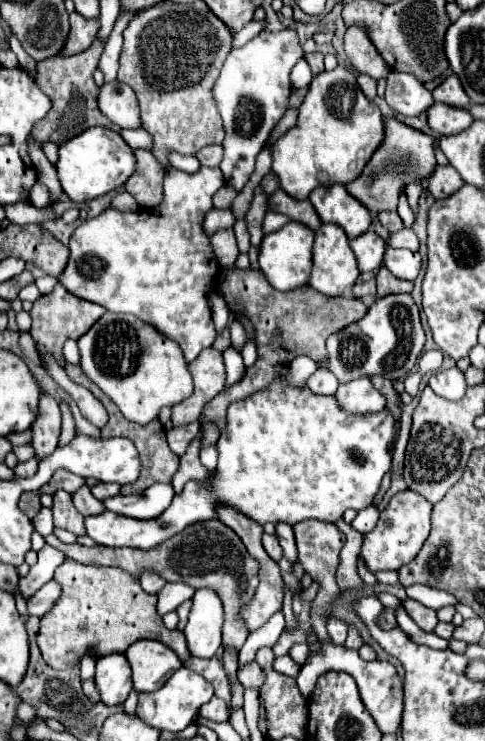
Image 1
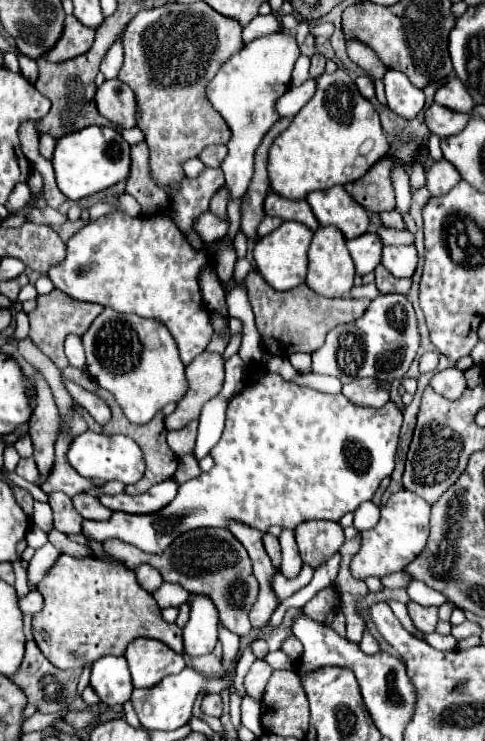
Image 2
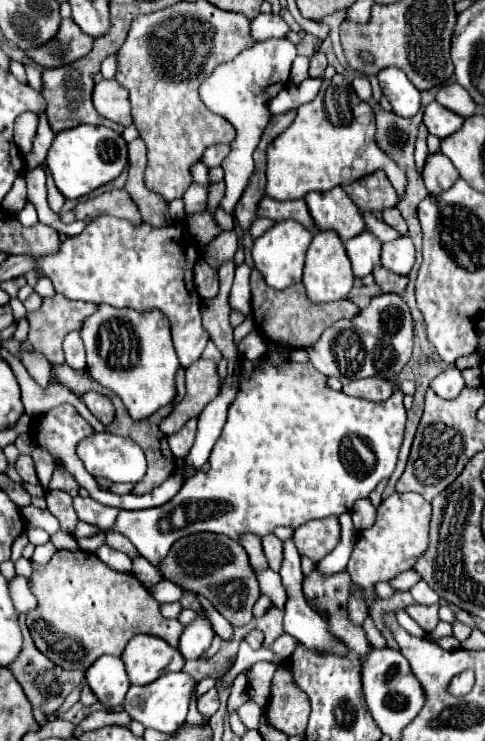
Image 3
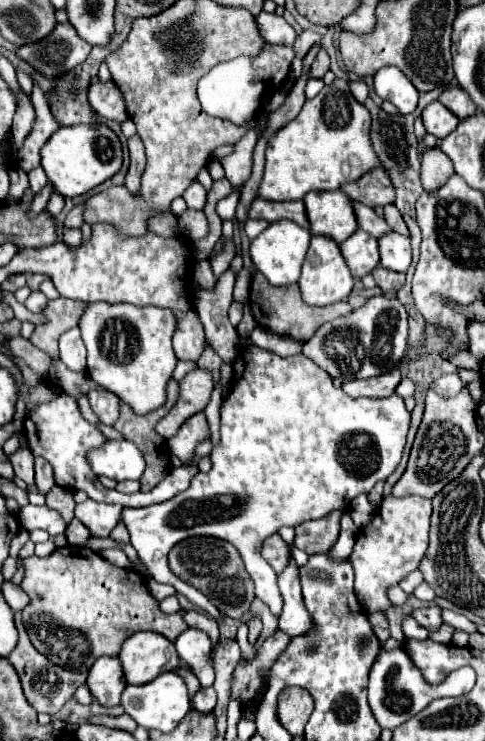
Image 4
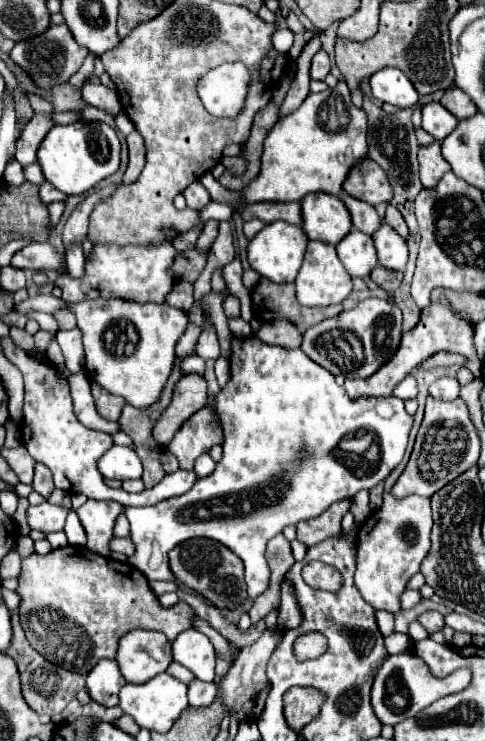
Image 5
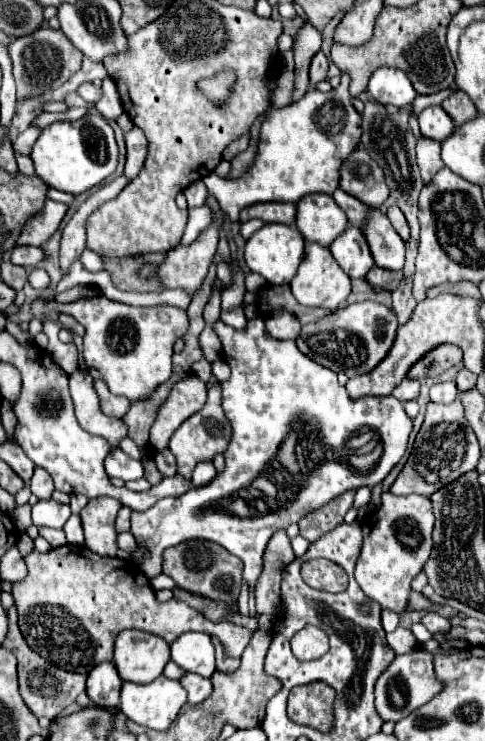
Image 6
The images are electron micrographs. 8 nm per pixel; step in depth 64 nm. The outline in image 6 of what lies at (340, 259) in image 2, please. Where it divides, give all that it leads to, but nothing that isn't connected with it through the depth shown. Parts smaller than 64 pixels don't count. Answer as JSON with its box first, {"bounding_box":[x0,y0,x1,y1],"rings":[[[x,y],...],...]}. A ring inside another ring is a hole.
{"bounding_box":[290,244,350,310],"rings":[[[306,244],[304,248],[304,260],[298,266],[296,276],[290,282],[294,298],[308,308],[326,308],[326,310],[336,310],[342,306],[350,294],[350,278],[340,270],[340,266],[334,262],[332,254],[328,248],[318,246],[318,244]]]}

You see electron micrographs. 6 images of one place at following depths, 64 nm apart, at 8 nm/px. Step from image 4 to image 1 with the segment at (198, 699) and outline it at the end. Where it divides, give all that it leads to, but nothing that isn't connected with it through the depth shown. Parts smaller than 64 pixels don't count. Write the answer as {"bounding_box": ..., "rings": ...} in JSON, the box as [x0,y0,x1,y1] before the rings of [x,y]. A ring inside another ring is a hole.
{"bounding_box":[200,696,228,722],"rings":[[[212,696],[210,702],[206,702],[206,704],[200,708],[200,714],[202,714],[204,718],[214,720],[214,722],[226,722],[226,718],[228,718],[228,706],[226,706],[226,702],[224,702],[222,698]]]}

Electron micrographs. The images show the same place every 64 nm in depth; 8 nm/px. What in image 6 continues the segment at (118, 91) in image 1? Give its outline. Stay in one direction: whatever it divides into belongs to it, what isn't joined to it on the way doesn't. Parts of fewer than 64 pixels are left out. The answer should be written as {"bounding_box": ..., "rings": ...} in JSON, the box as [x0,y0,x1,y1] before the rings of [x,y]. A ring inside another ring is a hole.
{"bounding_box":[78,82,102,102],"rings":[[[84,82],[84,84],[78,86],[78,94],[80,94],[86,102],[98,102],[100,96],[102,96],[102,90],[96,88],[96,86],[90,84],[90,82]]]}

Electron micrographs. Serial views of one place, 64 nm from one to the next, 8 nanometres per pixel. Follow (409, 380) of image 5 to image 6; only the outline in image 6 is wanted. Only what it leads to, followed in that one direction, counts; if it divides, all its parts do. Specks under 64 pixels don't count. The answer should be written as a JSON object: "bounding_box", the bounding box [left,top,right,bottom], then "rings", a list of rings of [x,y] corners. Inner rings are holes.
{"bounding_box":[392,380,420,402],"rings":[[[402,380],[396,390],[392,392],[392,396],[396,396],[400,402],[408,402],[408,400],[416,400],[420,392],[420,382],[418,380]]]}

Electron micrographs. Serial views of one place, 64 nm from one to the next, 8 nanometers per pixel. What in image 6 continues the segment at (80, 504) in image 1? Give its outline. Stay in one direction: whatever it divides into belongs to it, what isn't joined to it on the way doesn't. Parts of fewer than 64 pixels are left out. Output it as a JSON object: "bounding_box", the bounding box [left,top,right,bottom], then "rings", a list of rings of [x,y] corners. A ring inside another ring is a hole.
{"bounding_box":[80,496,120,556],"rings":[[[110,496],[94,498],[86,504],[86,508],[80,512],[80,518],[84,520],[84,536],[86,546],[102,556],[116,556],[118,544],[116,544],[116,528],[114,520],[120,510],[120,502]]]}

